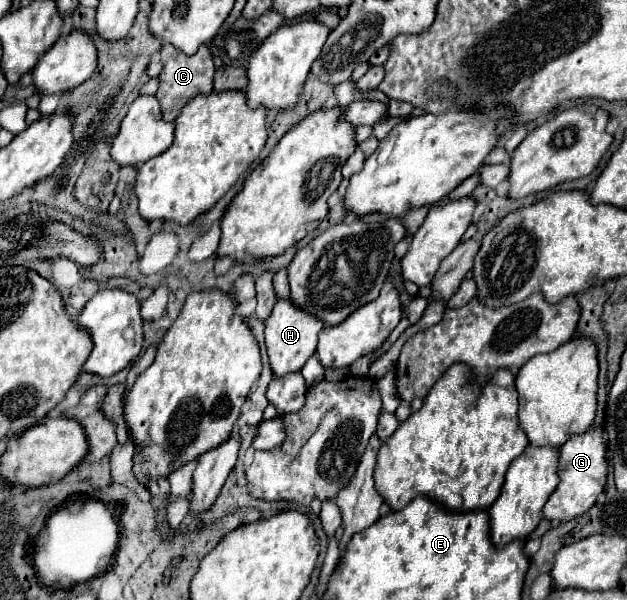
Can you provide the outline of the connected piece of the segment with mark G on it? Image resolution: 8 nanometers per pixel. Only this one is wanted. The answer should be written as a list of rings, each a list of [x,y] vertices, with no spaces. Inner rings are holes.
[[[589,428],[589,432],[583,432],[581,436],[573,436],[569,442],[565,442],[561,448],[561,464],[559,464],[559,486],[543,506],[543,516],[557,522],[567,522],[575,516],[585,514],[597,500],[597,496],[605,488],[607,480],[607,446],[603,440],[601,428]]]

